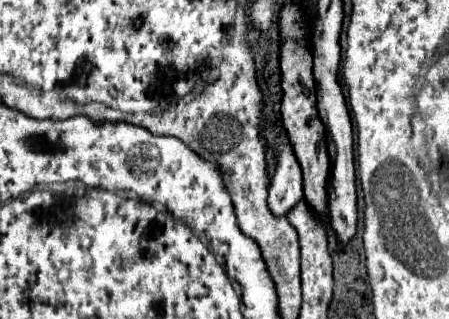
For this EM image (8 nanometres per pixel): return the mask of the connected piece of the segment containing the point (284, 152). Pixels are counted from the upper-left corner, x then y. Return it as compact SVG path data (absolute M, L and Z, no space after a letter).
M290 143L278 145L278 167L272 175L268 193L268 207L274 215L286 215L300 199L302 193L302 171L292 153Z

